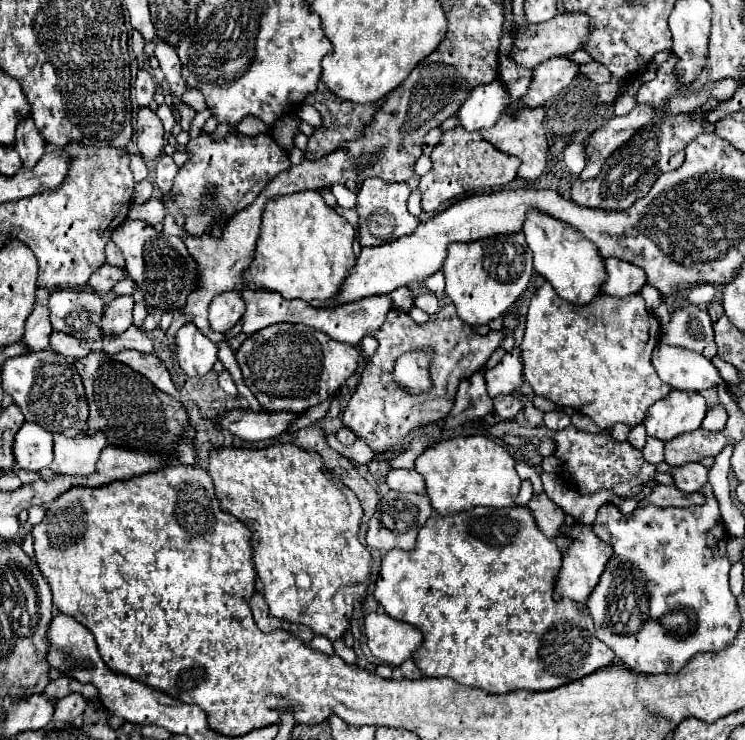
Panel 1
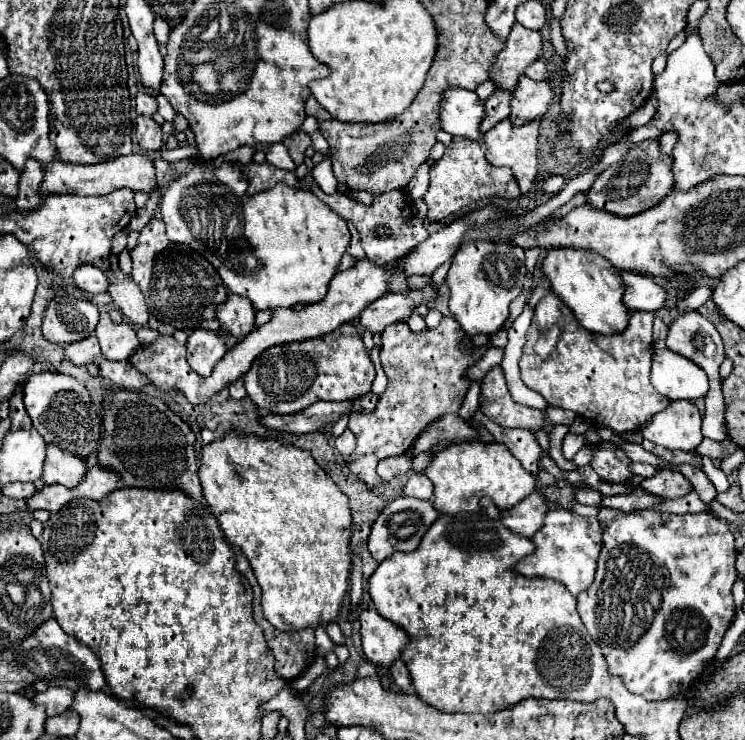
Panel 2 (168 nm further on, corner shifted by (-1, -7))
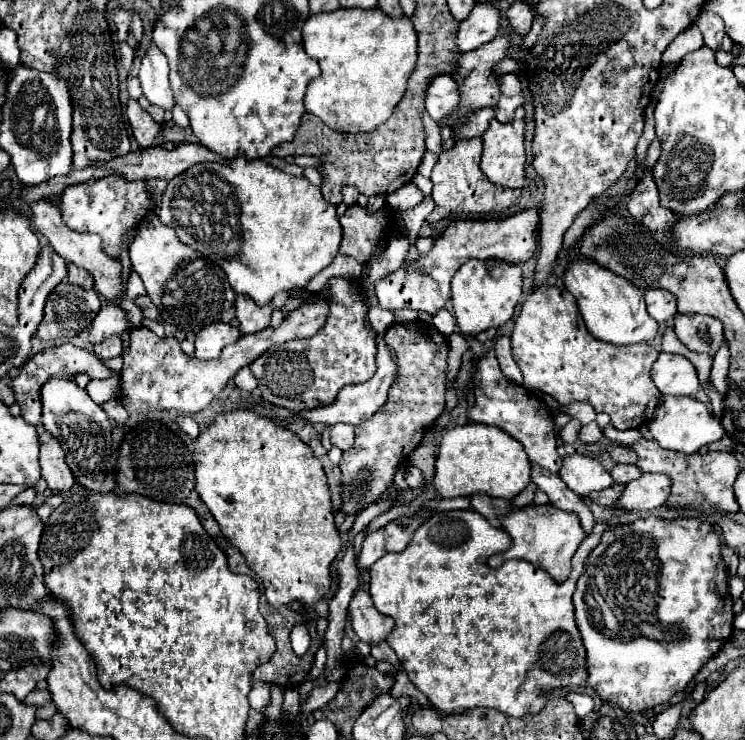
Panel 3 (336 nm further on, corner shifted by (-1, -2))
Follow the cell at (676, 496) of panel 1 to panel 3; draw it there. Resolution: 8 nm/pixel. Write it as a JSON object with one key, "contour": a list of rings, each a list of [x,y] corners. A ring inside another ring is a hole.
{"contour":[[[613,483],[611,487],[607,489],[601,489],[601,491],[593,491],[589,493],[587,497],[595,503],[595,505],[601,505],[601,507],[609,507],[615,503],[615,499],[619,499],[619,495],[623,493],[623,485],[619,483]]]}

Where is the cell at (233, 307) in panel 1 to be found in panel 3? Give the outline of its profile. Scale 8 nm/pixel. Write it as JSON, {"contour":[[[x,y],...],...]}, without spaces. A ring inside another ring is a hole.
{"contour":[[[237,295],[235,299],[235,307],[237,307],[237,319],[241,323],[241,331],[243,335],[249,335],[249,333],[255,333],[255,331],[263,331],[269,327],[269,321],[271,321],[271,315],[275,311],[275,307],[269,303],[269,305],[263,305],[259,307],[251,297],[247,295]]]}

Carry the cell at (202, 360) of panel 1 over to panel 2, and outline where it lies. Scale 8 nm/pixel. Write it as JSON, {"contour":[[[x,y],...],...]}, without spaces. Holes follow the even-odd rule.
{"contour":[[[193,330],[187,340],[187,362],[199,376],[211,376],[215,364],[225,356],[227,348],[217,332]]]}

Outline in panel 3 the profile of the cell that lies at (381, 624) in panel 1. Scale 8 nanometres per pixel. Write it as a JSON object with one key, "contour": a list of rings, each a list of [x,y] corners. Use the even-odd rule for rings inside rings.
{"contour":[[[357,589],[353,593],[353,599],[351,599],[347,611],[349,611],[349,617],[351,617],[351,627],[353,627],[355,635],[361,641],[379,643],[379,641],[383,641],[391,633],[393,619],[381,615],[375,609],[369,591]]]}

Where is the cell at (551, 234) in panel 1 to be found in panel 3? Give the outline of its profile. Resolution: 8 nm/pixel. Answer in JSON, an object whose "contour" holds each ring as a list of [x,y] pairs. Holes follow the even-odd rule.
{"contour":[[[575,261],[565,273],[565,287],[577,299],[587,331],[605,343],[611,345],[635,345],[651,343],[659,337],[659,323],[647,313],[643,291],[631,285],[627,279],[605,271],[591,261]]]}

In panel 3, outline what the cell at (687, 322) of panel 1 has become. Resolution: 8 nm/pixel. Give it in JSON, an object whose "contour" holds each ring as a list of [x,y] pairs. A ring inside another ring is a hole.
{"contour":[[[677,313],[673,329],[681,343],[695,353],[715,355],[723,343],[723,325],[715,317]]]}

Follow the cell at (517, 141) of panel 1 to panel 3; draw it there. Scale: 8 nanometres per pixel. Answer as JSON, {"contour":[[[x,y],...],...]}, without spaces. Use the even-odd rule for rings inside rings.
{"contour":[[[519,107],[515,111],[515,117],[511,123],[497,123],[493,119],[489,123],[489,129],[481,135],[483,139],[483,159],[481,169],[487,175],[487,179],[501,187],[523,187],[523,169],[525,169],[525,147],[523,147],[523,129],[525,129],[525,111]]]}

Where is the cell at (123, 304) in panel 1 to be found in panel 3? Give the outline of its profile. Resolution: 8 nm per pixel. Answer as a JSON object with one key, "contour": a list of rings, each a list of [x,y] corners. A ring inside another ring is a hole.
{"contour":[[[111,337],[111,339],[105,339],[103,343],[97,343],[93,347],[93,353],[99,357],[99,359],[111,359],[111,357],[119,357],[121,355],[121,337]]]}

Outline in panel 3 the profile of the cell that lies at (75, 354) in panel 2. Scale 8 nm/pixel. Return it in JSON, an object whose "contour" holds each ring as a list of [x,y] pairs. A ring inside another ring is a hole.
{"contour":[[[105,303],[101,307],[101,311],[97,313],[95,321],[93,321],[93,329],[91,329],[91,343],[101,343],[103,339],[107,337],[113,337],[113,335],[121,335],[123,331],[133,331],[133,329],[141,329],[145,327],[143,323],[139,325],[133,325],[129,315],[125,319],[125,309],[121,305],[115,305],[115,303]]]}

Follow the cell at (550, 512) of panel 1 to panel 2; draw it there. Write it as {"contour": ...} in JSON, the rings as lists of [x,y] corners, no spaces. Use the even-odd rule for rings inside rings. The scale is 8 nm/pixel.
{"contour":[[[535,490],[531,496],[527,496],[527,500],[521,500],[515,508],[503,514],[503,524],[509,526],[513,532],[533,538],[535,532],[543,528],[547,512],[549,512],[547,498],[543,496],[543,492]]]}

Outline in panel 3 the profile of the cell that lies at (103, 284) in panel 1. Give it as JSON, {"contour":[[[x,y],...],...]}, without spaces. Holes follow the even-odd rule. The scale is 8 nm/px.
{"contour":[[[69,265],[67,279],[69,279],[71,283],[75,283],[75,285],[83,287],[83,289],[91,289],[91,287],[93,287],[93,279],[91,279],[89,271],[83,271],[83,269],[75,267],[75,265]]]}

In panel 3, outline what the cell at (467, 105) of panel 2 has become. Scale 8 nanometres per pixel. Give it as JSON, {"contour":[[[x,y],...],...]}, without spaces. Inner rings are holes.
{"contour":[[[443,73],[431,77],[427,85],[427,97],[425,97],[425,109],[429,115],[439,123],[439,119],[445,119],[455,111],[459,105],[459,89],[455,87],[455,81]]]}

